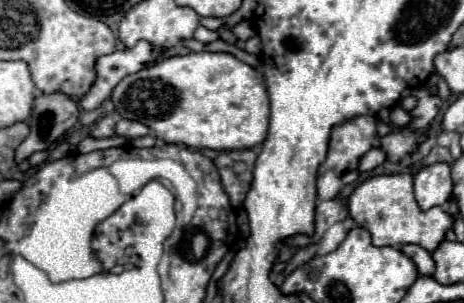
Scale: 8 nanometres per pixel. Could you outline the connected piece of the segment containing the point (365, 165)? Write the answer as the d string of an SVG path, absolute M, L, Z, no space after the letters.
M371 148L367 154L363 154L359 158L359 170L361 172L371 172L373 168L377 168L383 162L385 162L385 152L381 148Z

